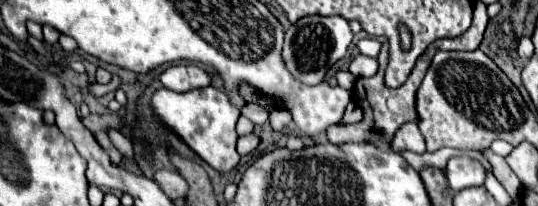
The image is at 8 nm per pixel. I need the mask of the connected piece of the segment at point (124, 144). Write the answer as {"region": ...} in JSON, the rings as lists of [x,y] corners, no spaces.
{"region":[[[110,129],[108,133],[110,141],[122,152],[123,156],[127,159],[134,159],[134,150],[131,141],[121,133],[118,133],[117,130]]]}

